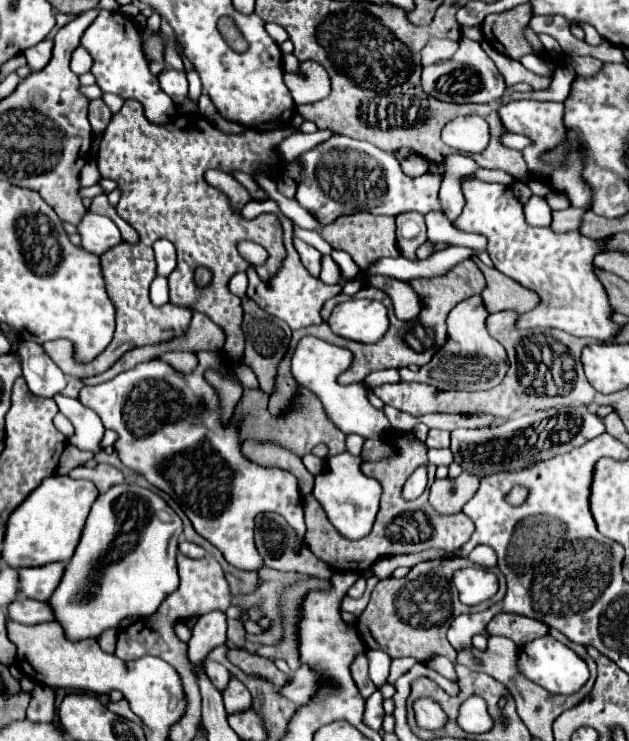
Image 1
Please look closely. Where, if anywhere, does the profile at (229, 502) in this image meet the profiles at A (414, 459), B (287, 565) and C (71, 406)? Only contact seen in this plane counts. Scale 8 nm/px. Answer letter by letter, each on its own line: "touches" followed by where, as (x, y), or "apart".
A: touches (303, 519)
B: touches (287, 524)
C: touches (93, 410)

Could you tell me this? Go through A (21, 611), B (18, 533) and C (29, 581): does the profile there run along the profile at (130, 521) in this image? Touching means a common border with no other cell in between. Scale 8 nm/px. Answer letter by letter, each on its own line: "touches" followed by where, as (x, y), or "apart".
A: touches (52, 609)
B: touches (82, 529)
C: touches (58, 582)

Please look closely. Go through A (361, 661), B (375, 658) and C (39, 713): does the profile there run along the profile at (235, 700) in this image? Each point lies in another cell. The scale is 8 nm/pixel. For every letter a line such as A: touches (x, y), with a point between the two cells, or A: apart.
A: apart
B: apart
C: apart

